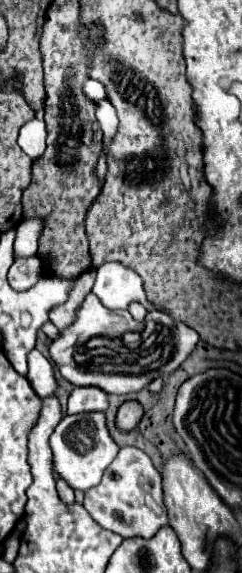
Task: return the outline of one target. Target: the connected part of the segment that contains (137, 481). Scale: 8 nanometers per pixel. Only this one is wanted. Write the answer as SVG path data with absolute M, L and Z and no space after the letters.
M122 447L112 465L104 471L102 481L88 489L84 495L84 509L92 519L124 539L128 537L152 537L162 525L168 523L166 509L162 503L160 473L152 465L150 457L136 447Z

